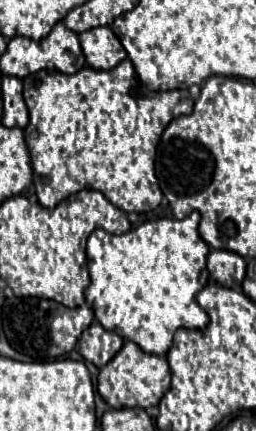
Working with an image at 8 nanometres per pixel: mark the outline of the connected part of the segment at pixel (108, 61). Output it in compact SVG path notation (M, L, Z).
M95 27L79 35L87 65L109 71L127 57L127 51L109 27Z

